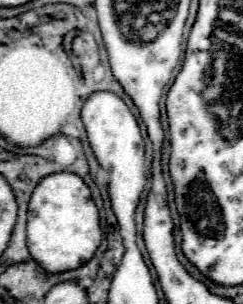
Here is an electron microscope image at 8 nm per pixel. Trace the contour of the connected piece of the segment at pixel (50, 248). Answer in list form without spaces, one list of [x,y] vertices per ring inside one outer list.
[[[69,171],[43,177],[29,201],[27,211],[27,247],[33,259],[49,273],[61,273],[81,267],[93,257],[101,243],[99,211],[87,183]]]

